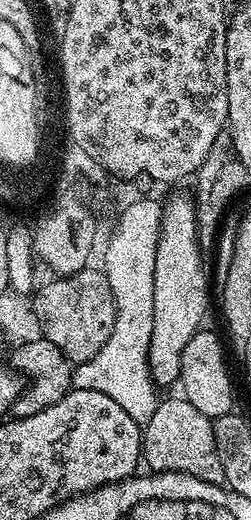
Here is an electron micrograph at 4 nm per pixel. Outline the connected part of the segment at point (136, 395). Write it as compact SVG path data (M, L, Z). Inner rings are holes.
M144 197L119 210L120 222L104 249L102 271L110 283L116 314L114 331L110 339L88 361L81 361L73 368L72 384L86 391L102 391L134 419L141 427L154 415L158 400L158 387L152 381L148 366L150 331L154 327L154 255L160 234L161 202Z

